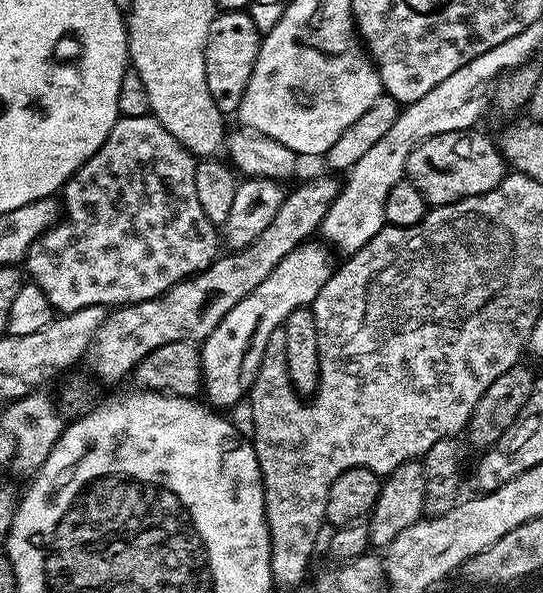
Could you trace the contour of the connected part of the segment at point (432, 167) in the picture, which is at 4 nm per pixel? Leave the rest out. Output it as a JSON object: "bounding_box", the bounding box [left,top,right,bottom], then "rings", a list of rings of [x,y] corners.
{"bounding_box":[404,128,507,207],"rings":[[[472,128],[431,136],[411,152],[404,177],[415,184],[419,192],[423,192],[430,207],[446,206],[483,192],[491,192],[505,178],[507,163],[498,143],[477,132]]]}

